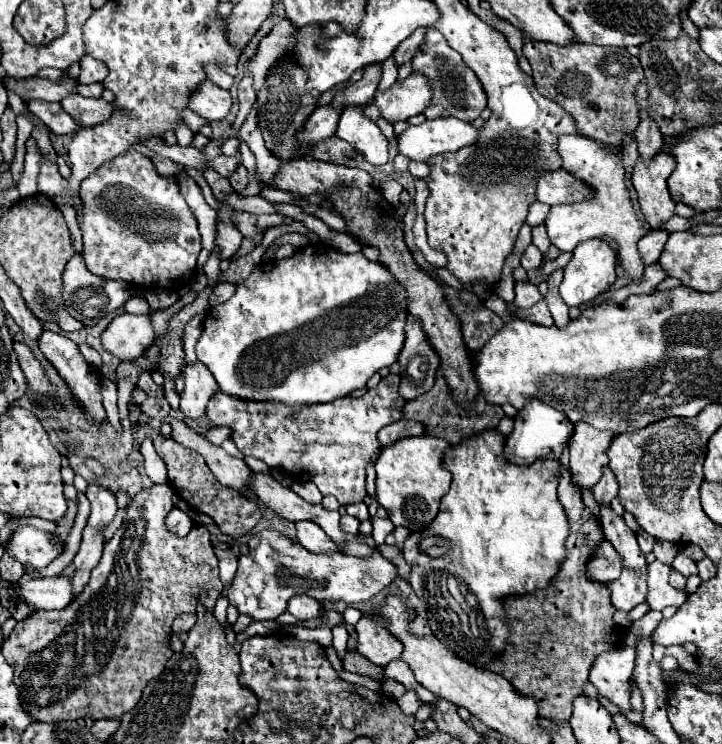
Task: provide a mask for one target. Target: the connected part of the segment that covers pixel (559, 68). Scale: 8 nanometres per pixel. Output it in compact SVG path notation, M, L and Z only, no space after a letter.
M526 42L524 56L532 66L538 92L562 106L574 118L582 134L616 148L624 148L632 142L634 130L640 124L640 106L634 88L644 80L644 70L638 58L626 48L604 48L582 42L572 46Z

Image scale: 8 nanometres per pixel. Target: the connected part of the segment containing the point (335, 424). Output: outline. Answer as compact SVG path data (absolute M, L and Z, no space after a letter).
M390 374L380 380L380 384L372 390L368 390L360 398L344 396L328 404L314 404L310 408L304 408L302 412L288 410L282 404L270 404L270 402L250 402L250 400L238 400L230 398L224 392L216 392L206 408L206 418L212 426L228 426L232 430L232 440L236 442L238 450L244 456L254 456L258 460L264 460L270 468L284 468L288 474L294 474L300 478L300 472L306 474L318 490L326 496L332 494L340 504L354 504L362 502L366 496L366 464L372 456L380 452L380 444L376 440L376 434L382 426L396 422L402 418L402 406L406 404L404 398L398 394L400 378L398 374Z

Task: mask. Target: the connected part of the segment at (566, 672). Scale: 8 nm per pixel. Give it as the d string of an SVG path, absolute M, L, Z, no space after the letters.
M560 466L558 500L570 522L570 536L566 538L568 556L546 590L522 598L508 598L506 612L512 632L504 654L488 668L502 674L518 692L534 696L542 718L564 724L572 716L574 698L580 696L584 684L588 684L592 662L602 652L622 646L622 632L612 620L616 608L608 598L608 586L588 578L586 562L604 540L604 530L600 530L600 520L584 506L582 492L572 482L572 474L566 466Z

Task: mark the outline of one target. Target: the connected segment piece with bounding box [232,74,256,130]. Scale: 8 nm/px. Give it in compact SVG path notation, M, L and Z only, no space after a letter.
M244 74L244 78L242 78L242 80L240 80L240 84L238 84L238 100L240 100L242 108L238 110L236 120L234 120L234 123L232 124L234 129L239 130L242 126L242 122L244 122L244 118L246 118L246 114L248 114L248 112L250 112L250 108L252 108L254 98L256 98L256 94L254 94L254 88L252 88L252 78L250 78L248 74Z

